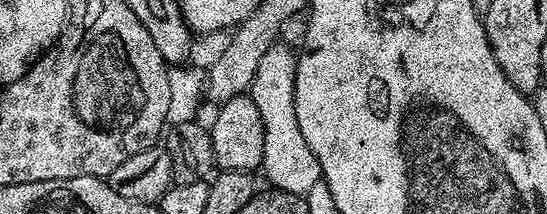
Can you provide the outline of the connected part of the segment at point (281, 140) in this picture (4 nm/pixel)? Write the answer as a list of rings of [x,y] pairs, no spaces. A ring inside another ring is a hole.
[[[276,42],[260,60],[256,78],[250,83],[249,95],[256,104],[256,110],[264,126],[264,152],[262,154],[261,171],[271,180],[273,187],[280,192],[290,192],[294,196],[302,196],[312,190],[322,180],[322,167],[318,164],[316,154],[304,142],[304,134],[300,134],[300,126],[296,122],[294,109],[294,70],[295,53],[290,53]]]

